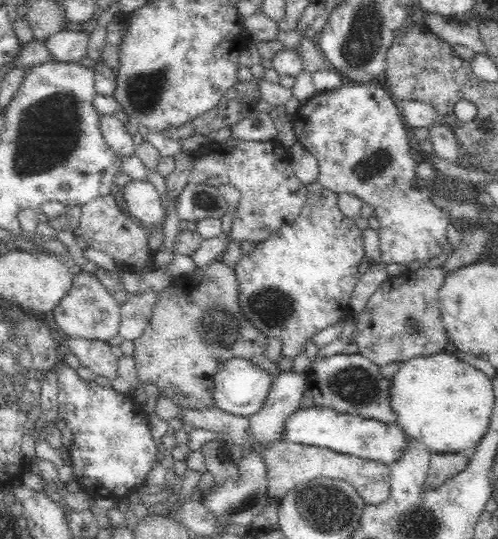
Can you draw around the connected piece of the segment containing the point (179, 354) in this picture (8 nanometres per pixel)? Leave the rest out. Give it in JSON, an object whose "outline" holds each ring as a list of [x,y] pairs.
{"outline":[[[217,259],[207,266],[195,268],[191,274],[174,279],[169,289],[159,292],[145,333],[134,341],[133,356],[138,381],[157,385],[160,393],[170,397],[181,408],[203,409],[216,406],[214,375],[221,364],[232,357],[249,359],[271,375],[278,375],[279,368],[263,357],[267,337],[247,321],[237,304],[238,290],[239,285],[233,268]]]}

